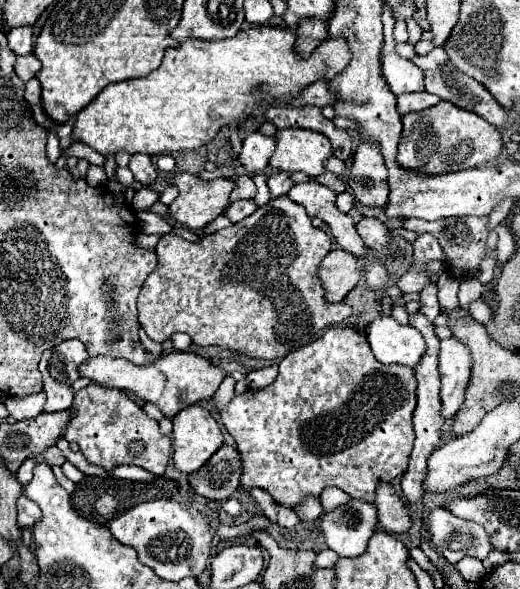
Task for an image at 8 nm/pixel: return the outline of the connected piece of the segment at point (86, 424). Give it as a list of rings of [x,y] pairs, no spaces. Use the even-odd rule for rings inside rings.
[[[88,384],[74,396],[74,402],[68,412],[70,418],[62,430],[62,436],[68,442],[76,442],[80,446],[80,452],[86,456],[90,464],[102,466],[104,470],[114,470],[122,464],[130,464],[130,466],[140,466],[158,476],[164,474],[172,450],[170,438],[160,434],[158,422],[150,420],[146,412],[124,390]],[[132,440],[142,440],[146,444],[144,454],[140,456],[128,454],[128,444]]]

